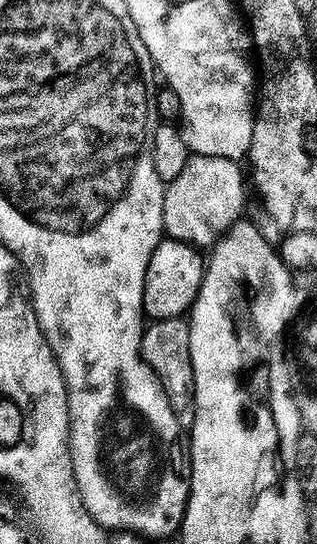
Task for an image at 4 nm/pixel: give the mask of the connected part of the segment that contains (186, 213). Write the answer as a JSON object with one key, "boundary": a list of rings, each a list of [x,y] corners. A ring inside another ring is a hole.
{"boundary":[[[193,154],[189,158],[186,169],[182,169],[182,173],[177,177],[173,183],[167,184],[164,193],[164,230],[166,232],[167,238],[177,239],[183,243],[191,243],[193,247],[197,249],[207,249],[215,248],[216,244],[236,226],[237,223],[241,222],[242,216],[240,215],[244,211],[244,179],[246,183],[246,175],[240,172],[241,164],[234,159],[223,159],[222,157],[206,157],[205,155]]]}

